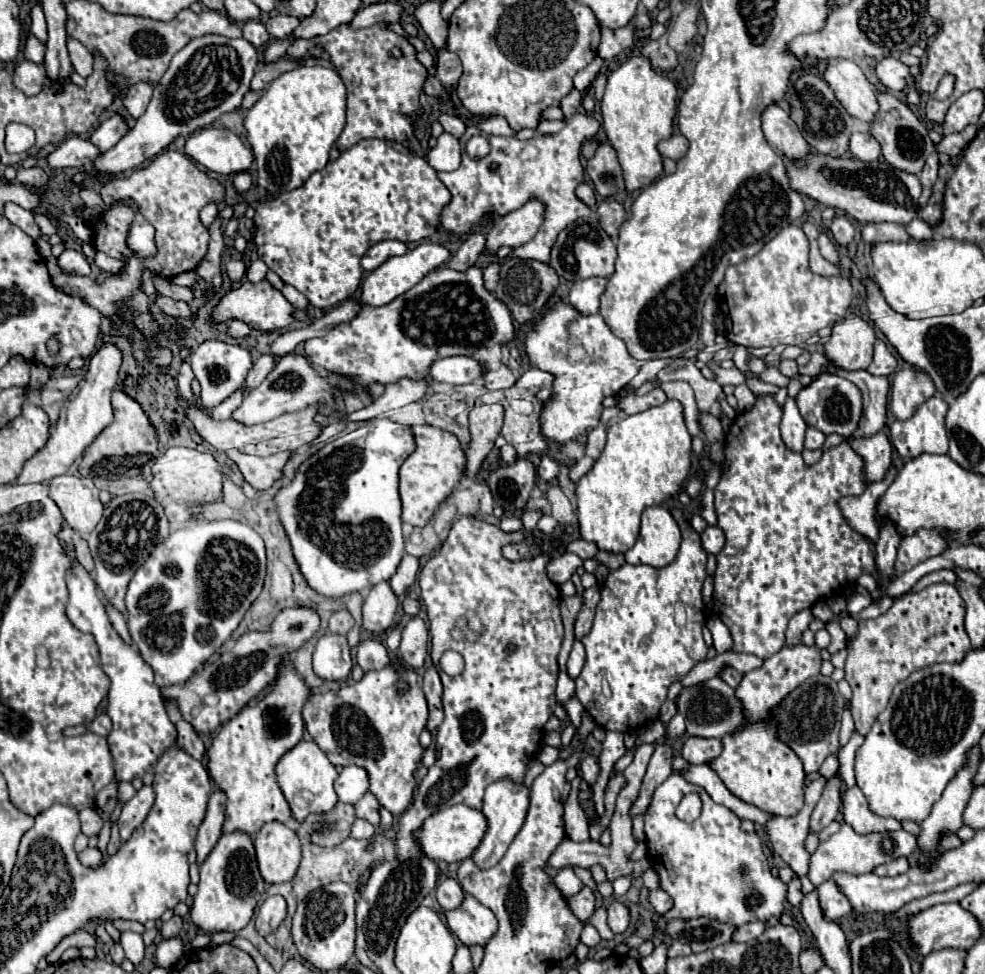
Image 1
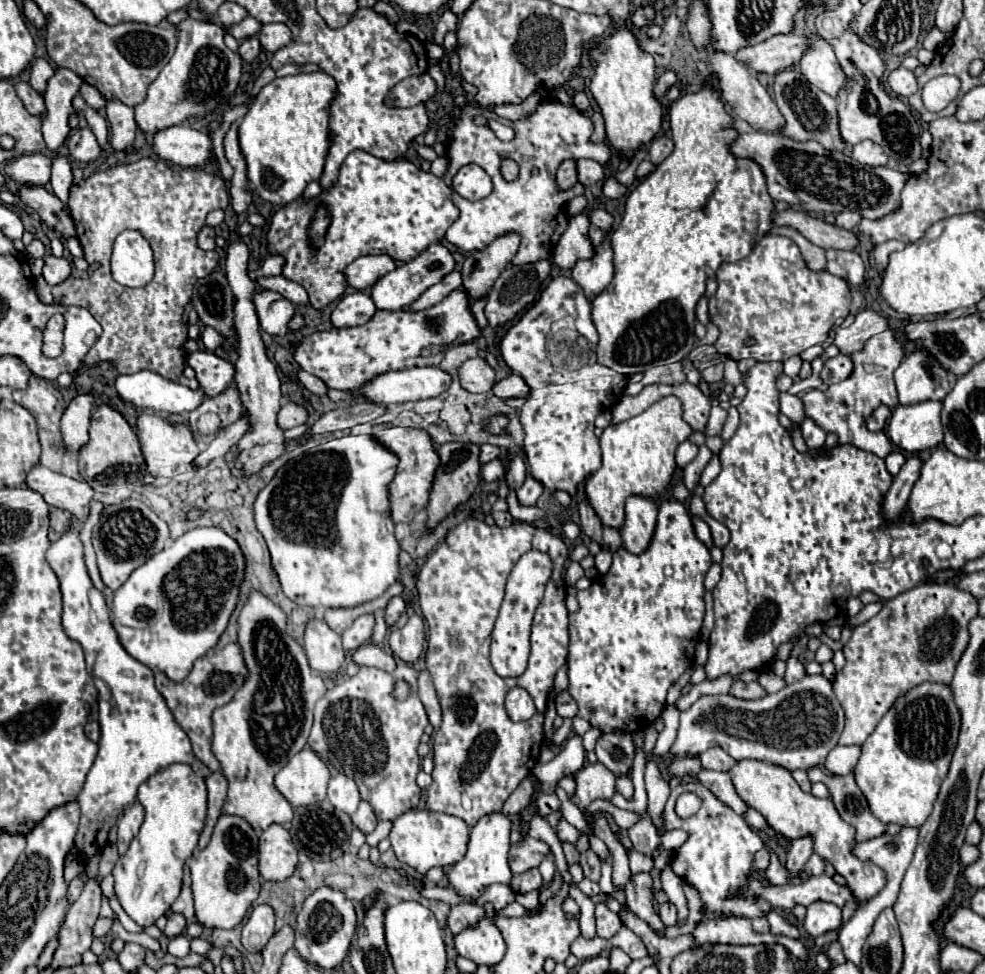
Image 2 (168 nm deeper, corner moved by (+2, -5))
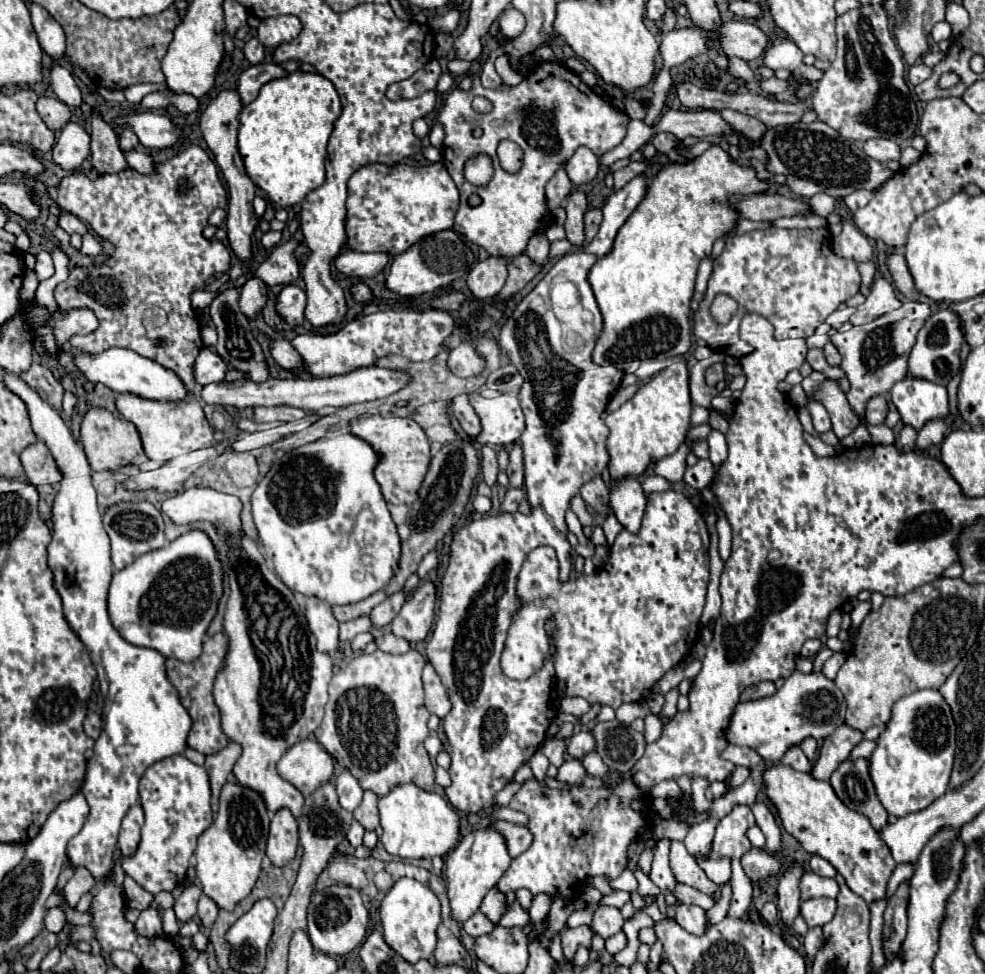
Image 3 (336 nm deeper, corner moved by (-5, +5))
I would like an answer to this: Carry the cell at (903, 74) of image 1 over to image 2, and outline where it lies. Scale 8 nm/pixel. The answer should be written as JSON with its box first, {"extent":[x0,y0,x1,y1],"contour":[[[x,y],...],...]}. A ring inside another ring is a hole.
{"extent":[888,68,918,96],"contour":[[[896,68],[888,74],[888,86],[898,94],[898,96],[910,96],[918,90],[917,78],[914,73],[906,68]]]}

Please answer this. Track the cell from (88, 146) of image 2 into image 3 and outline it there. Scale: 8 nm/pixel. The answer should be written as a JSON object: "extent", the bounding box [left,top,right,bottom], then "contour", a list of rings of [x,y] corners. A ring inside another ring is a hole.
{"extent":[53,122,91,172],"contour":[[[67,122],[67,126],[61,130],[59,140],[53,146],[53,162],[59,164],[63,170],[71,172],[77,170],[83,160],[89,156],[89,144],[91,136],[79,122]]]}

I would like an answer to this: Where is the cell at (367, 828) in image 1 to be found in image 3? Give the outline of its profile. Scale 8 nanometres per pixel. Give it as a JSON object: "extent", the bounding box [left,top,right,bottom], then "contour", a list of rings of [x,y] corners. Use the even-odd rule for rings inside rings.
{"extent":[347,822,365,848],"contour":[[[351,822],[351,826],[349,826],[349,832],[347,832],[347,840],[349,840],[349,844],[353,846],[353,848],[357,848],[357,846],[361,846],[361,842],[363,842],[363,834],[365,834],[365,828],[359,824],[359,822]]]}

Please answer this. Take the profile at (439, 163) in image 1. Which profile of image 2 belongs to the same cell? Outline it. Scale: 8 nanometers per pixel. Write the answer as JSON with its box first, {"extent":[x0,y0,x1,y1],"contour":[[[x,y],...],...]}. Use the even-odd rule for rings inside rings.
{"extent":[430,156,448,178],"contour":[[[438,156],[432,164],[430,164],[430,172],[434,174],[434,176],[438,176],[438,178],[442,178],[444,174],[446,174],[446,170],[448,170],[448,156]]]}

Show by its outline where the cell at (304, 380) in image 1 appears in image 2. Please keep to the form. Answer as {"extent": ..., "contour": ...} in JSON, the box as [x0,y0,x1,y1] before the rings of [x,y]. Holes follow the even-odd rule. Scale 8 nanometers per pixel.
{"extent":[194,414,252,468],"contour":[[[242,414],[234,424],[226,426],[226,428],[220,428],[220,432],[216,434],[216,438],[208,444],[208,448],[204,452],[200,452],[200,456],[194,460],[194,464],[198,468],[204,468],[210,460],[224,456],[250,430],[252,430],[252,422],[250,422],[248,414]]]}

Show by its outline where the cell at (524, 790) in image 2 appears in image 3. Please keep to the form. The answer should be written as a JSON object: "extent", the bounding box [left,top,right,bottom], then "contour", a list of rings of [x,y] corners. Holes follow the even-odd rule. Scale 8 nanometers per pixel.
{"extent":[493,782,521,806],"contour":[[[509,782],[501,792],[495,794],[495,798],[493,798],[495,804],[497,804],[497,806],[507,806],[519,788],[521,788],[521,784],[517,784],[517,782]]]}

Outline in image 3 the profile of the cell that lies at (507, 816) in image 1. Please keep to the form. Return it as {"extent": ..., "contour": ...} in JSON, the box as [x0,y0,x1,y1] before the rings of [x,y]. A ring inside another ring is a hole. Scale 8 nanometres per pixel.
{"extent":[445,828,511,924],"contour":[[[479,828],[461,838],[461,842],[445,858],[447,896],[449,896],[449,904],[451,904],[451,918],[455,922],[463,924],[467,918],[471,918],[479,910],[481,900],[497,884],[497,880],[503,876],[503,872],[509,868],[509,862],[511,862],[511,858],[507,854],[505,840],[495,830]]]}

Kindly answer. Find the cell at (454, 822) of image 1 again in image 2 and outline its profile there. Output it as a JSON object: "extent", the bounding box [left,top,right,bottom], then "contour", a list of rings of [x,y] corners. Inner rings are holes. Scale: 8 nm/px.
{"extent":[388,810,470,874],"contour":[[[428,810],[404,812],[392,822],[392,830],[388,836],[398,860],[406,862],[410,868],[418,870],[420,874],[426,874],[434,866],[444,868],[462,860],[466,856],[468,838],[470,838],[470,828],[462,818],[440,812],[428,812]]]}

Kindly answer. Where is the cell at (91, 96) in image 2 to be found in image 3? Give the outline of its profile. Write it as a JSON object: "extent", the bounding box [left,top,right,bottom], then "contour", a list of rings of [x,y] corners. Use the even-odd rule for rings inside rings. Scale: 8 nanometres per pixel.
{"extent":[91,114,129,174],"contour":[[[99,114],[91,118],[91,164],[97,174],[115,174],[129,168],[119,150],[117,134]]]}

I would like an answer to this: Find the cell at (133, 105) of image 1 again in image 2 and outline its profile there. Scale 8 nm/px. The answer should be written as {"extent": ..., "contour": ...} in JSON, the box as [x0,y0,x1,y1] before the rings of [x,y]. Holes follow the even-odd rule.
{"extent":[106,100,136,150],"contour":[[[110,100],[106,106],[106,118],[112,126],[112,146],[116,150],[124,150],[128,146],[132,146],[134,138],[136,138],[136,118],[134,118],[134,108],[122,104],[120,100]]]}

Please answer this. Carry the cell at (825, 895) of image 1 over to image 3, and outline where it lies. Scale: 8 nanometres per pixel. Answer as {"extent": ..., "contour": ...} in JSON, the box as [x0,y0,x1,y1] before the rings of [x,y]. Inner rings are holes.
{"extent":[801,898,837,928],"contour":[[[815,898],[815,900],[805,900],[801,902],[801,916],[805,918],[809,928],[815,926],[823,926],[825,922],[829,922],[835,914],[837,902],[833,898]]]}

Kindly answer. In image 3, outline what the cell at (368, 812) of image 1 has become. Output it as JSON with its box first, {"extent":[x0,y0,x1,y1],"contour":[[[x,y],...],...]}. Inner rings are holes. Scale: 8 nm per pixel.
{"extent":[353,790,379,830],"contour":[[[365,790],[363,802],[353,810],[353,816],[355,816],[355,820],[365,830],[375,830],[379,826],[379,818],[377,818],[377,794],[373,794],[371,790]]]}

